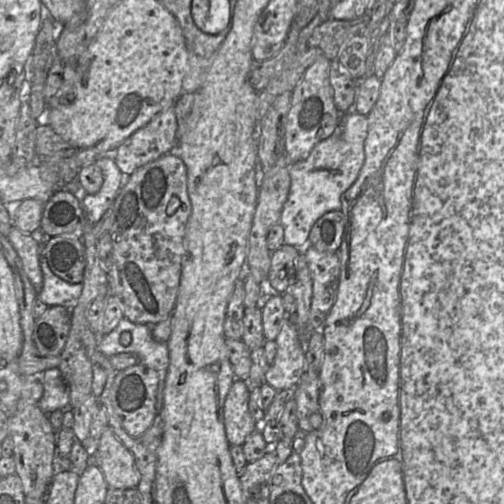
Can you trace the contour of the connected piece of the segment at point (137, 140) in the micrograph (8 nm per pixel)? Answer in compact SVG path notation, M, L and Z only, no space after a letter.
M174 107L159 112L115 149L115 163L125 176L164 154L176 151L177 119Z

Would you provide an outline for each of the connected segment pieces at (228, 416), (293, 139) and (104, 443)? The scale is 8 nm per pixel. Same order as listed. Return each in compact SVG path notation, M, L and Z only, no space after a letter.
M235 378L224 403L224 426L230 445L242 446L260 425L249 412L250 391L244 380Z
M319 57L306 69L292 92L290 108L283 126L283 152L289 163L305 160L313 148L331 136L340 124L343 113L334 103L329 81L330 63L331 60Z
M110 427L101 435L94 462L101 469L109 488L137 488L140 473L134 456Z

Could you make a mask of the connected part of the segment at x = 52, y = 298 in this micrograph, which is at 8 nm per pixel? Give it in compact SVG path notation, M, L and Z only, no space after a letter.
M41 253L40 267L43 274L42 288L37 292L37 298L48 307L59 305L72 310L78 303L82 293L83 283L68 283L50 269L47 259Z

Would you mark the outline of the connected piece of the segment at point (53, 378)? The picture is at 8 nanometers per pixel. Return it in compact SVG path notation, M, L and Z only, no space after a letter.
M58 367L44 371L43 395L38 405L47 415L55 410L69 408L70 393L68 385Z

